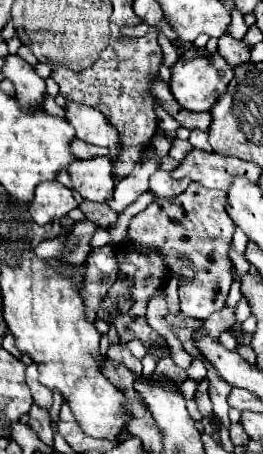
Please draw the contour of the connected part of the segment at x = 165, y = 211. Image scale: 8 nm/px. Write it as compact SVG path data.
M190 183L186 193L174 199L154 197L154 201L132 219L128 237L138 243L156 245L172 271L176 271L178 255L186 255L192 261L196 277L192 283L182 283L178 289L180 309L188 317L208 319L214 311L226 305L226 297L234 279L234 265L228 255L234 229L236 225L226 213L226 193Z

